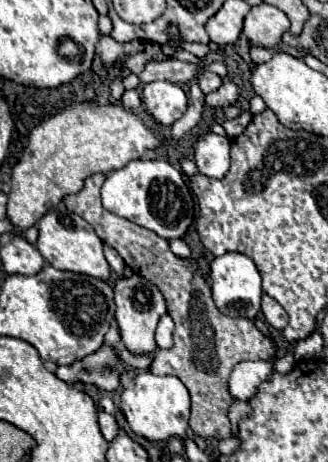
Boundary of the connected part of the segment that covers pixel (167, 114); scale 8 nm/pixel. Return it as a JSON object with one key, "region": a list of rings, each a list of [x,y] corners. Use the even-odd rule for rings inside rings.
{"region":[[[149,82],[143,86],[147,110],[159,124],[173,124],[187,110],[187,96],[181,86],[173,82]]]}

